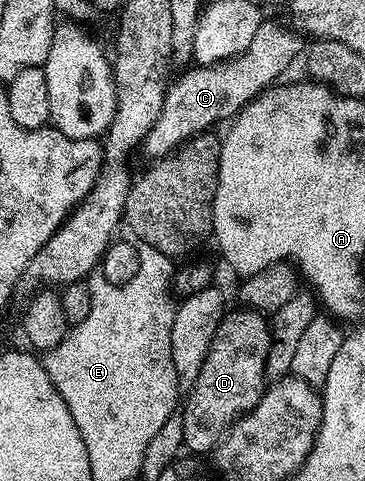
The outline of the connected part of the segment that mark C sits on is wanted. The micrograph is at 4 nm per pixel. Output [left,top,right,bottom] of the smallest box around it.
[142,22,306,158]

